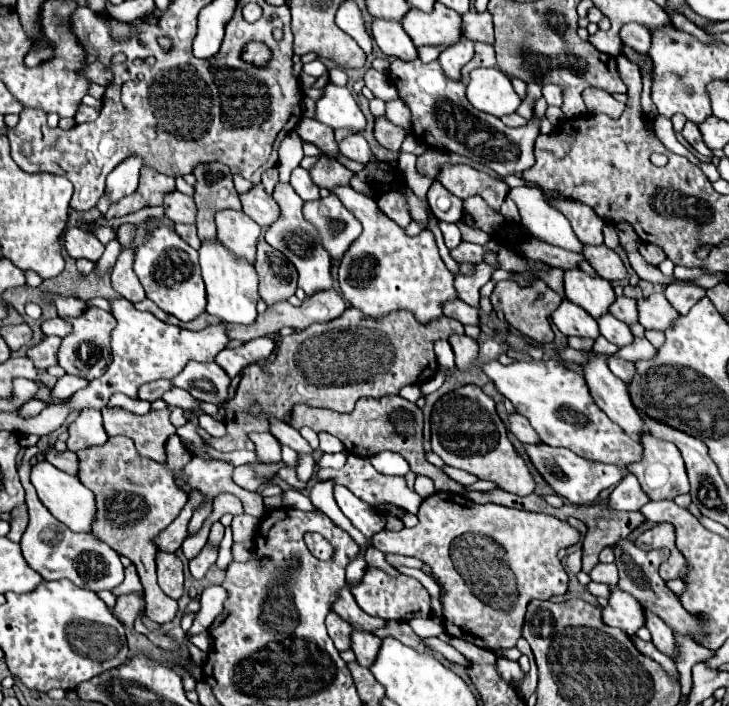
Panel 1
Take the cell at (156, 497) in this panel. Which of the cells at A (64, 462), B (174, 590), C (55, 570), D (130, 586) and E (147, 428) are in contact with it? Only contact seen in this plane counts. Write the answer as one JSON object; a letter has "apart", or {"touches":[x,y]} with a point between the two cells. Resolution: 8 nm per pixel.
{"A":{"touches":[77,463]},"B":{"touches":[158,582]},"C":{"touches":[106,543]},"D":{"touches":[139,578]},"E":{"touches":[165,453]}}

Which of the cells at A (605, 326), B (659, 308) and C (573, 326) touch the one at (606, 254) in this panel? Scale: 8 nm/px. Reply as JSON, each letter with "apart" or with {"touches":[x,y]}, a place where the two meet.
{"A":"apart","B":"apart","C":"apart"}

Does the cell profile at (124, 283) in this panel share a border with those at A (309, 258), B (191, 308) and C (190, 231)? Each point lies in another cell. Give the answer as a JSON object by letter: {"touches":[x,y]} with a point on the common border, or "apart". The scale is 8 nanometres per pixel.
{"A":"apart","B":{"touches":[136,275]},"C":"apart"}

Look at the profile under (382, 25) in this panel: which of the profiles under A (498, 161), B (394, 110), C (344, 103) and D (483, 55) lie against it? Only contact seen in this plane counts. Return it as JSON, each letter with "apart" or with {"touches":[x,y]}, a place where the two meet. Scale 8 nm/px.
{"A":{"touches":[407,60]},"B":"apart","C":"apart","D":"apart"}

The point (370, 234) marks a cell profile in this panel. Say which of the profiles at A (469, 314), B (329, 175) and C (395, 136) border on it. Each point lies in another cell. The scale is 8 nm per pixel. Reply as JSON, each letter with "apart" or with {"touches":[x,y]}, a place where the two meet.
{"A":{"touches":[444,302]},"B":{"touches":[339,185]},"C":"apart"}

